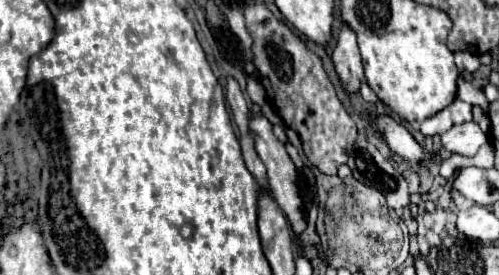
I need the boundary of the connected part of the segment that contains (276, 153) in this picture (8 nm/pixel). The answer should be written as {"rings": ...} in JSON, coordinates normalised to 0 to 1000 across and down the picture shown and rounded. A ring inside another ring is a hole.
{"rings":[[[499,415],[499,487],[503,502],[511,509],[511,545],[519,560],[519,575],[527,582],[527,596],[535,604],[535,640],[539,640],[539,676],[543,676],[543,705],[551,720],[551,735],[563,749],[563,764],[571,771],[571,785],[579,793],[591,851],[603,851],[615,822],[611,807],[611,778],[607,778],[607,735],[603,735],[603,713],[595,705],[595,611],[591,596],[583,589],[579,560],[571,553],[571,531],[567,516],[555,509],[555,495],[547,487],[547,451],[527,422],[527,415]]]}

